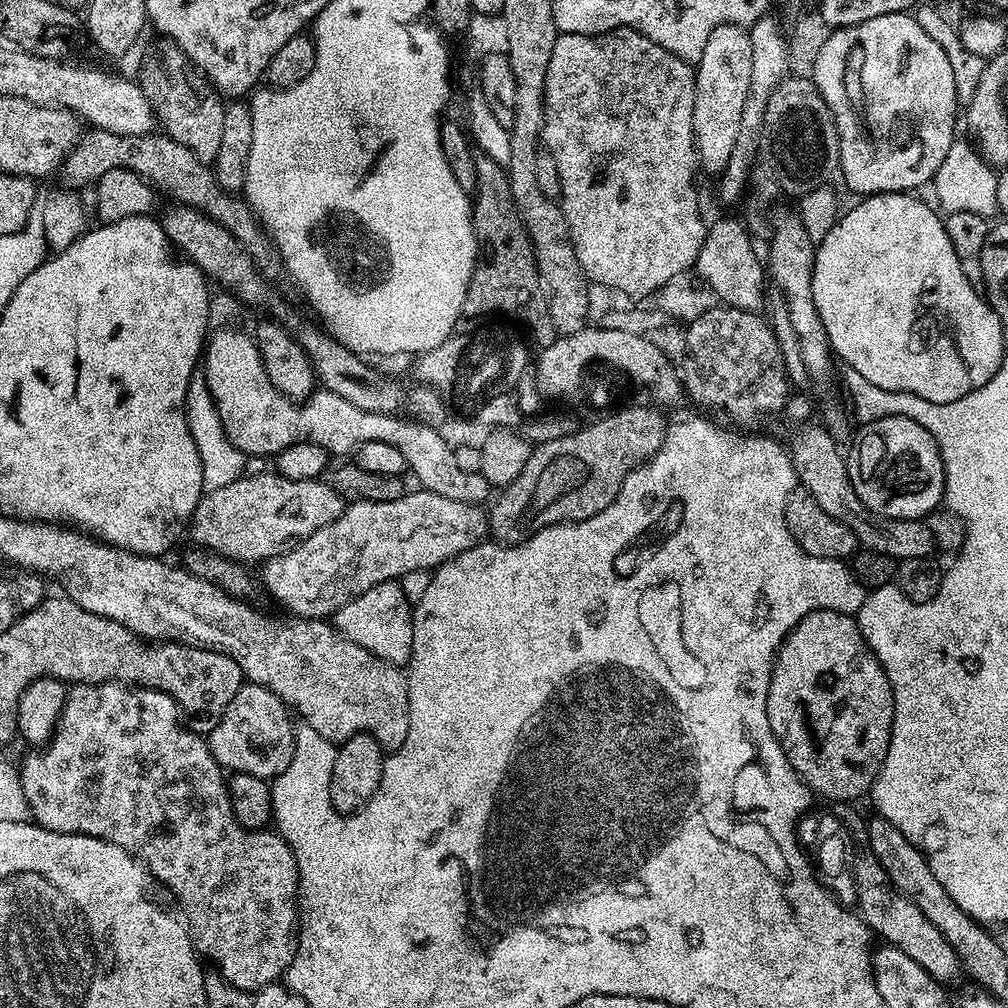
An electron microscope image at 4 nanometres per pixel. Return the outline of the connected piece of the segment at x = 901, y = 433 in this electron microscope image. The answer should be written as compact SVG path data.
M887 416L869 420L860 432L860 480L855 481L856 493L864 507L875 516L891 520L924 520L941 507L944 499L944 463L940 448L932 435L918 422L905 416Z

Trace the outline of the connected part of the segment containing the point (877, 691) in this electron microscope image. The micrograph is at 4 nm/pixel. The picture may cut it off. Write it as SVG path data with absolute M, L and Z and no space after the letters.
M818 610L806 614L806 618L802 618L794 625L784 643L780 645L780 650L776 653L776 662L772 665L770 690L766 698L766 714L770 718L770 730L776 741L782 746L790 766L817 797L825 796L826 799L832 800L831 802L853 802L852 800L858 799L863 792L865 795L871 789L872 784L876 781L877 774L880 773L880 768L884 765L884 759L890 746L892 719L894 718L894 698L884 668L864 641L860 627L856 625L855 615L835 612L834 610Z

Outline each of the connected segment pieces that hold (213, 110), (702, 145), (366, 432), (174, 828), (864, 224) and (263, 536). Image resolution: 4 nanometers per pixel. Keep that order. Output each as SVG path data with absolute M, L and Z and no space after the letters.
M156 38L152 49L140 60L138 83L148 95L163 135L174 138L174 142L182 142L190 154L206 165L216 161L218 149L222 146L225 101L221 93L212 87L208 77L173 40Z
M719 24L706 38L700 63L695 65L696 93L692 138L699 160L708 172L720 173L737 155L736 143L740 140L740 123L746 117L748 91L754 70L752 37L747 27L739 24Z
M224 326L213 331L206 340L206 351L202 356L202 379L208 386L208 392L212 395L212 403L215 404L218 414L222 418L222 426L228 435L228 441L245 457L268 456L275 457L277 452L286 450L286 446L294 446L303 440L314 442L322 446L330 454L336 452L355 453L360 445L366 442L386 442L390 446L395 446L402 453L402 458L406 458L410 472L420 479L419 487L428 489L434 494L442 494L442 498L454 498L454 502L466 502L467 504L485 503L490 485L481 472L467 473L461 467L455 465L455 454L453 445L447 444L439 435L437 429L428 424L422 424L415 418L403 420L400 414L395 416L383 416L382 414L370 414L366 410L360 410L357 406L352 406L345 398L340 398L338 394L325 390L313 391L303 403L289 400L283 396L270 382L270 378L264 369L264 363L260 357L260 351L256 349L256 341L251 335L239 332L233 326Z
M119 682L78 684L69 687L68 697L64 699L64 709L60 720L56 723L56 731L53 732L52 739L43 750L32 750L24 761L19 761L22 790L26 794L31 819L41 828L62 834L93 836L110 842L114 846L122 846L122 850L139 858L149 873L155 879L157 876L176 895L176 900L184 911L182 916L197 953L205 961L213 960L220 967L219 975L229 986L244 992L256 992L259 988L265 988L267 984L277 983L292 965L298 943L298 897L300 894L298 866L290 846L281 838L279 832L243 828L236 821L234 810L230 806L226 776L220 763L213 758L207 739L203 735L199 736L198 733L191 732L180 721L180 716L182 717L182 709L174 702L174 698L153 688L129 686Z
M877 192L875 196L863 197L859 201L861 204L854 205L849 212L847 209L837 219L830 234L826 234L826 238L822 238L815 245L816 257L812 267L814 306L822 318L822 326L828 335L831 351L835 355L837 352L849 364L849 369L862 374L862 378L866 382L870 382L872 387L891 392L918 394L918 398L926 398L926 402L935 404L958 402L958 398L986 386L986 382L990 382L990 378L994 378L994 374L1000 369L1006 358L1006 352L1004 352L1006 337L1002 334L1002 322L996 311L992 309L991 304L977 288L970 286L966 274L962 274L958 254L954 254L954 246L944 229L941 213L931 203L929 203L930 205L923 204L916 196L918 195L906 192Z
M275 471L260 472L257 476L245 474L240 479L230 482L230 486L222 486L222 490L205 492L194 510L190 521L190 536L197 545L207 548L209 552L217 552L227 560L249 562L258 560L265 562L281 550L287 549L293 542L299 542L319 528L332 523L342 515L346 507L345 501L331 486L331 483L319 480L291 480Z

